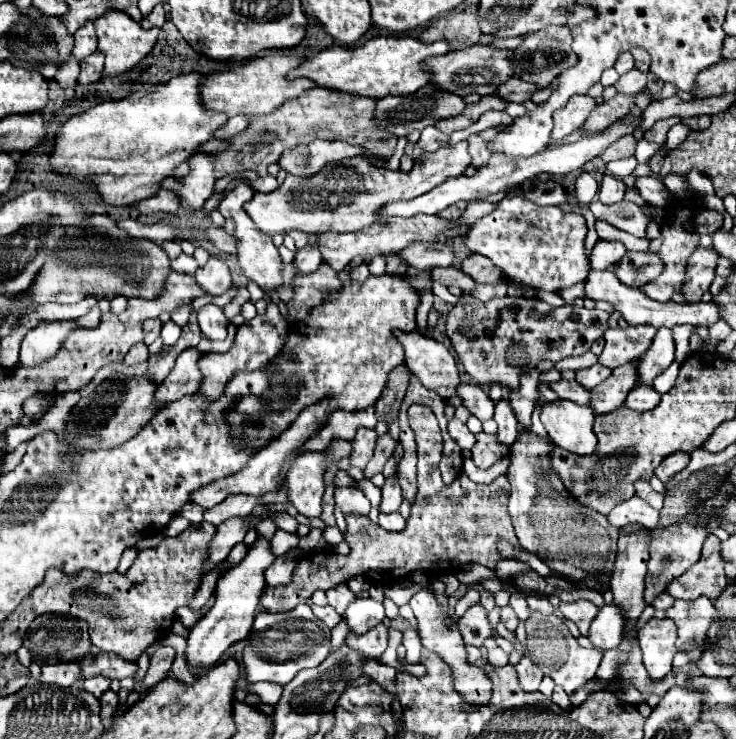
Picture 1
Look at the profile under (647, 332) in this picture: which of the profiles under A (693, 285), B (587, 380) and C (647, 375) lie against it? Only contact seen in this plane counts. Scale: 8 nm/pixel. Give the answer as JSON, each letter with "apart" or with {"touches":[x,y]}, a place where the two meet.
{"A":"apart","B":{"touches":[604,365]},"C":{"touches":[649,346]}}

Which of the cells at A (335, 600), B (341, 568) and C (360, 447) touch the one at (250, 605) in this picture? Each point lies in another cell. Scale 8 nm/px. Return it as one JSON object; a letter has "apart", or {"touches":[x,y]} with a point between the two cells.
{"A":"apart","B":{"touches":[260,595]},"C":"apart"}

